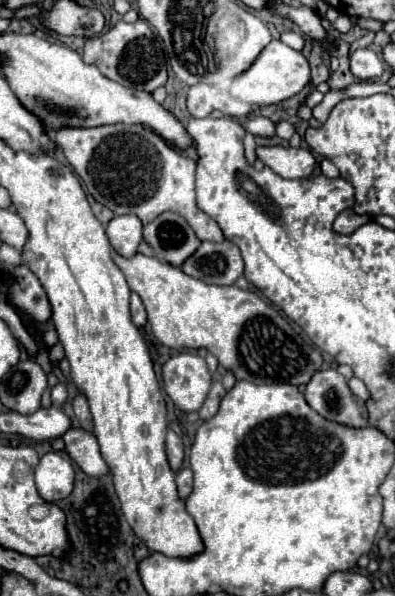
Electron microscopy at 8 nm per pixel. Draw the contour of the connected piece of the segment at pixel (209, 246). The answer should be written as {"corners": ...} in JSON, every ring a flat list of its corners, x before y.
{"corners":[[230,240,220,244,202,242,200,248,184,262,182,272,206,284,230,286,242,276,244,260,240,256,240,248]]}

